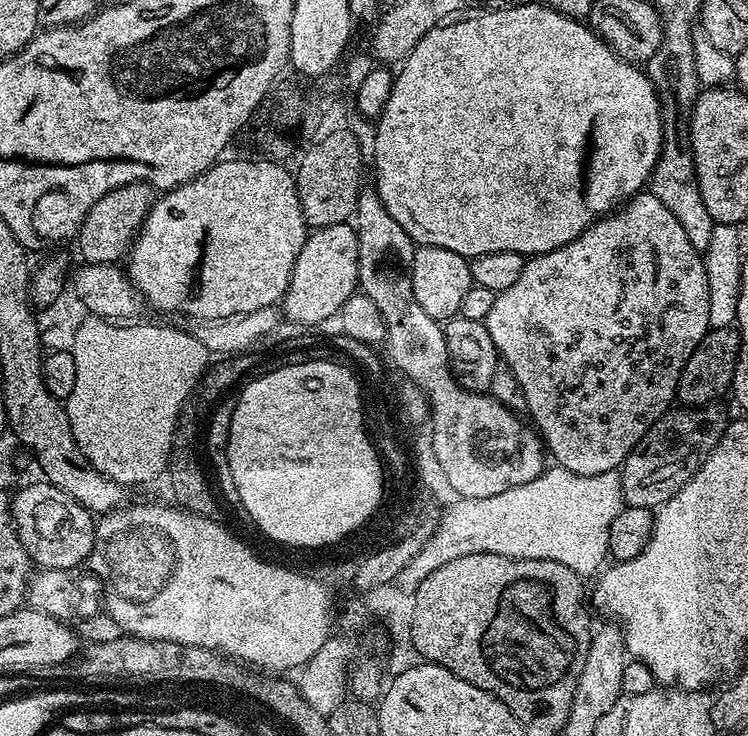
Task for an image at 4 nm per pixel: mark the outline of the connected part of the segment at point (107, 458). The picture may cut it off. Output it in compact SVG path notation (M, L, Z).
M89 315L79 327L71 350L74 390L67 398L66 407L72 433L84 457L106 478L125 486L148 484L167 469L168 457L174 449L168 432L172 432L176 404L188 392L188 384L196 380L196 372L200 372L204 353L208 351L191 331L142 323L113 322Z

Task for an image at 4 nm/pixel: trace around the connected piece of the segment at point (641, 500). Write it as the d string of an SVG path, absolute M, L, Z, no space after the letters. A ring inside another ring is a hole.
M721 405L682 406L665 412L621 464L620 493L629 508L657 509L701 468L728 425Z

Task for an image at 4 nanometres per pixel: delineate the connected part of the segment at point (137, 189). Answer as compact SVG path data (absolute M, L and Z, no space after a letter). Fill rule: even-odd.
M146 183L126 184L111 189L99 198L86 214L79 229L78 241L80 240L80 252L85 256L83 259L90 264L119 265L125 259L132 241L136 239L153 203L154 189Z

